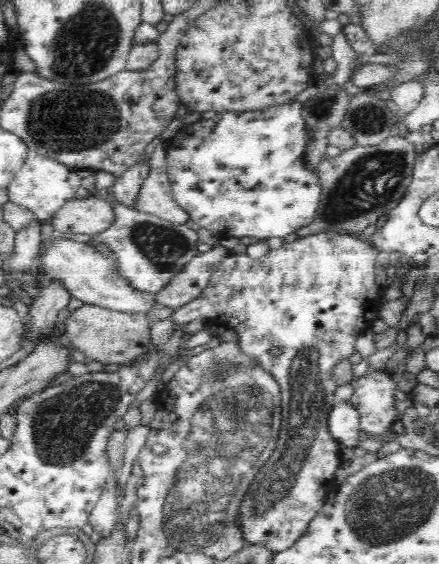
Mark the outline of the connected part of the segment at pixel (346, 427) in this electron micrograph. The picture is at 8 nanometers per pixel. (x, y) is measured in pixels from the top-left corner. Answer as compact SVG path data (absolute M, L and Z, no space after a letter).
M338 400L329 412L326 425L329 434L341 446L351 448L358 446L359 419L349 402Z

